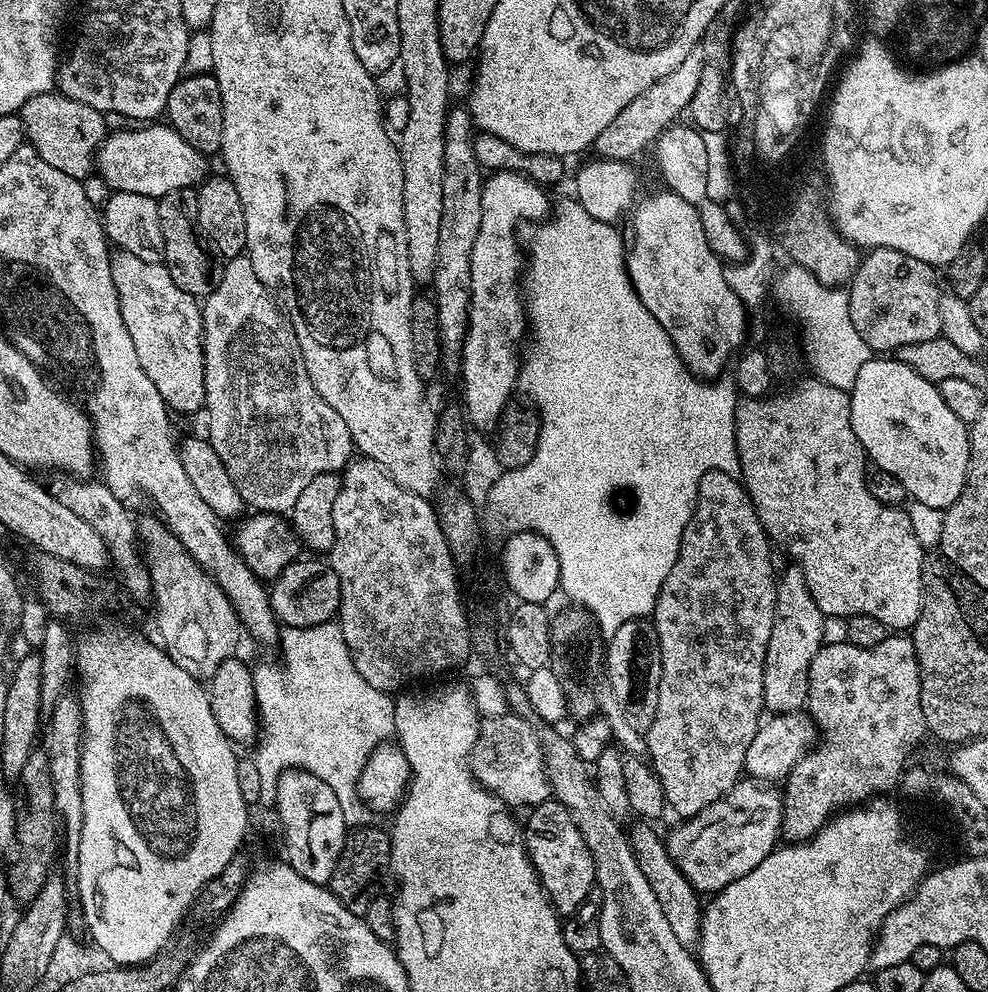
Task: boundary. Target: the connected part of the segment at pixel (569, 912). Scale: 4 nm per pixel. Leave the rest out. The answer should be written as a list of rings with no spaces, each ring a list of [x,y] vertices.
[[[555,798],[543,800],[535,805],[532,817],[528,820],[528,828],[523,829],[524,844],[528,847],[528,857],[544,893],[552,902],[553,908],[561,917],[575,916],[576,912],[593,895],[596,888],[596,871],[594,858],[590,854],[590,846],[586,846],[586,838],[582,834],[571,814]]]

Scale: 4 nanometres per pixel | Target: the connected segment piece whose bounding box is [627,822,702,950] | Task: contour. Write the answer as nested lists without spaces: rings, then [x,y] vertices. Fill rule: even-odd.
[[[636,822],[632,832],[630,828],[627,833],[628,843],[632,845],[632,851],[636,853],[638,870],[642,870],[642,874],[646,874],[646,882],[650,882],[650,886],[658,898],[658,906],[662,906],[662,914],[666,914],[666,922],[670,922],[670,930],[674,930],[678,942],[682,942],[684,948],[695,949],[698,944],[698,929],[702,912],[699,907],[696,909],[692,903],[698,899],[698,893],[678,870],[678,866],[668,857],[667,843],[652,828],[655,827],[651,823]]]

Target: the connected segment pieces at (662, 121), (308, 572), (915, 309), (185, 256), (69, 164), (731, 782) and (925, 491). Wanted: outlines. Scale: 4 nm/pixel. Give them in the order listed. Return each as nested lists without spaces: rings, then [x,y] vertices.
[[[697,46],[690,50],[690,54],[686,54],[686,59],[682,66],[678,66],[678,70],[672,70],[670,74],[666,74],[666,78],[660,78],[654,86],[638,94],[638,98],[634,98],[634,102],[630,102],[630,106],[626,106],[626,110],[622,110],[622,114],[618,114],[618,118],[614,118],[614,122],[610,122],[598,134],[594,145],[595,153],[601,159],[632,162],[639,152],[644,152],[647,148],[649,151],[660,135],[679,119],[677,117],[683,112],[685,115],[691,109],[694,90],[698,90],[698,81],[702,78],[703,61],[703,47]]]
[[[297,558],[270,584],[272,609],[284,628],[309,628],[329,623],[340,611],[340,583],[334,570],[323,559]]]
[[[873,248],[861,259],[846,291],[854,329],[876,354],[892,354],[897,348],[926,342],[940,335],[938,302],[942,289],[936,285],[937,269],[893,248]]]
[[[195,187],[182,190],[170,190],[170,194],[156,200],[158,206],[158,222],[162,222],[162,242],[164,243],[164,259],[170,278],[174,278],[177,286],[182,286],[186,294],[203,298],[216,289],[220,281],[222,264],[210,251],[209,245],[202,239],[198,220],[198,196]]]
[[[53,90],[25,100],[18,115],[24,123],[27,143],[36,149],[42,162],[81,182],[87,181],[88,175],[93,175],[96,154],[106,135],[105,113]]]
[[[721,467],[712,468],[706,474],[702,474],[702,478],[698,482],[698,490],[696,491],[696,506],[692,509],[692,517],[688,519],[686,530],[682,534],[682,542],[680,543],[680,553],[674,562],[674,566],[670,566],[670,574],[666,574],[666,582],[662,582],[662,590],[656,599],[656,608],[651,614],[651,622],[656,627],[656,637],[660,643],[660,653],[662,654],[662,678],[658,682],[658,710],[654,714],[654,722],[648,727],[646,733],[647,737],[647,759],[650,761],[650,767],[656,776],[660,779],[660,785],[664,791],[664,803],[669,809],[672,808],[680,815],[680,818],[691,818],[697,816],[702,810],[709,808],[714,802],[723,800],[724,795],[728,793],[735,785],[737,780],[741,779],[744,772],[744,763],[746,762],[746,750],[750,750],[750,742],[754,742],[754,734],[760,729],[762,723],[762,715],[765,711],[764,699],[762,698],[762,670],[766,662],[766,646],[770,642],[770,626],[774,626],[774,606],[776,605],[776,582],[778,579],[778,568],[772,565],[772,552],[774,553],[773,545],[768,539],[768,535],[764,532],[762,522],[758,518],[758,514],[754,510],[752,500],[748,496],[747,489],[744,488],[743,483],[735,475],[730,476],[729,471],[723,470]]]
[[[871,358],[862,366],[850,389],[850,422],[854,426],[854,434],[858,434],[865,457],[875,467],[894,474],[913,501],[946,510],[964,489],[972,459],[969,425],[961,422],[950,406],[946,406],[937,385],[922,378],[922,374],[914,374],[914,370],[901,360]]]

